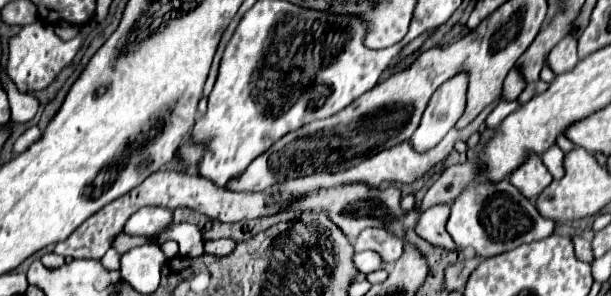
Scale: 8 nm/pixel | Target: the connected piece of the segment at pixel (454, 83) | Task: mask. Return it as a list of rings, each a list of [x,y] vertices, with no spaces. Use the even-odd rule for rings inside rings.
[[[466,74],[450,78],[436,90],[422,116],[418,130],[412,134],[410,144],[418,154],[432,150],[462,116],[466,106]]]

